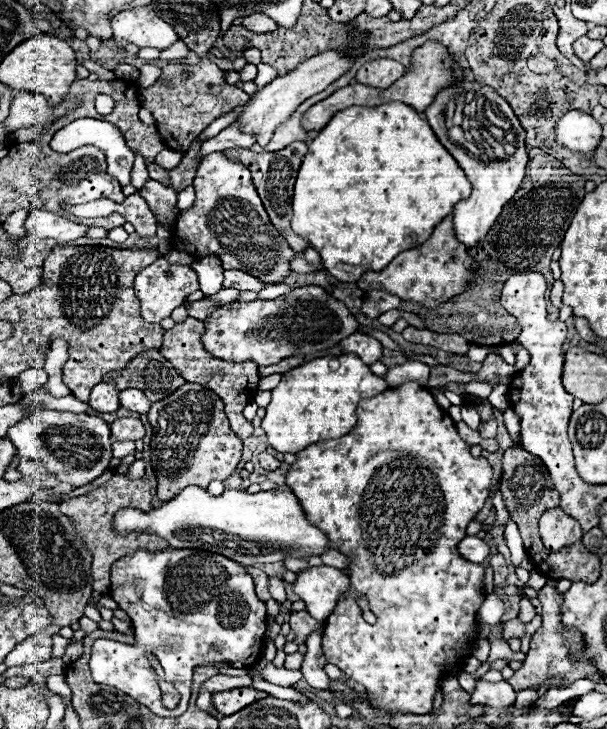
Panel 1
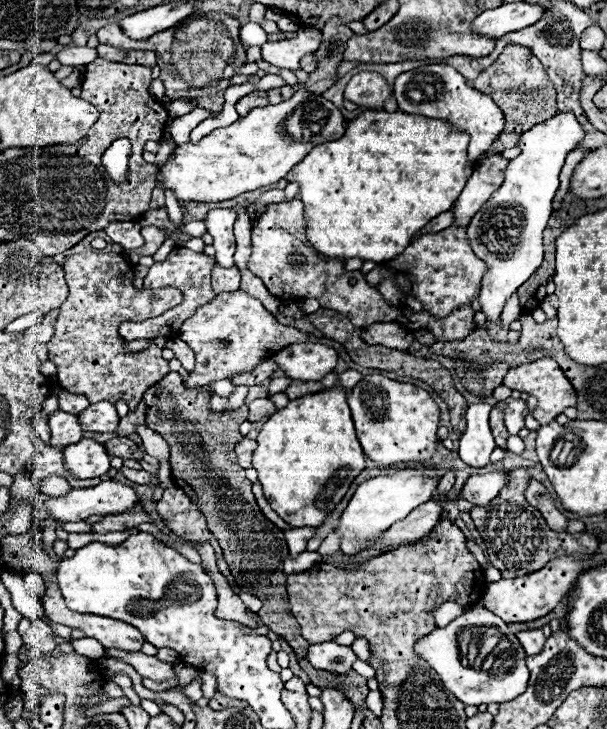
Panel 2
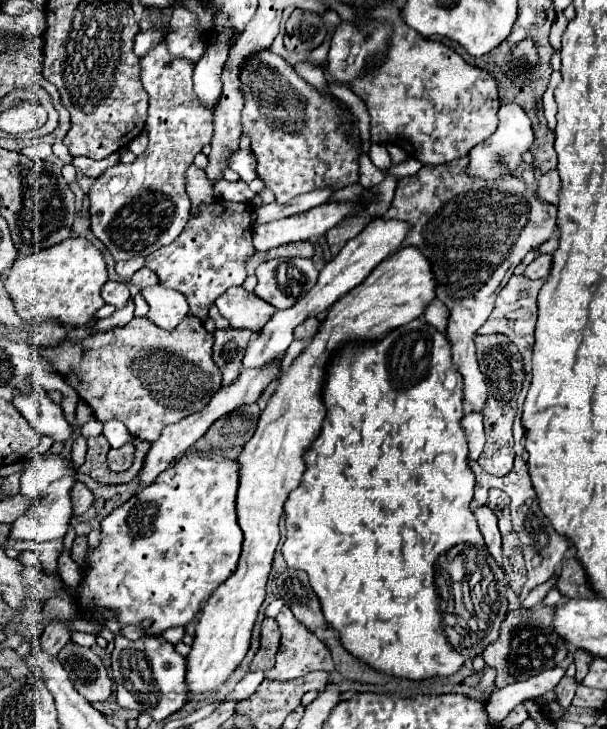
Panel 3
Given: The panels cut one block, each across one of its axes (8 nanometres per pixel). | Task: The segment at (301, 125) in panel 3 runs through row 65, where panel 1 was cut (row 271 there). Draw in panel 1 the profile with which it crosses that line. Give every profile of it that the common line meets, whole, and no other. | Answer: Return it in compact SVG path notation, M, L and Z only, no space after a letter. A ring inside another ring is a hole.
M226 152L204 156L196 170L194 188L194 204L178 214L172 230L174 250L186 252L194 258L218 256L226 270L244 270L264 280L264 284L280 282L290 274L290 260L294 258L294 250L272 226L254 188L248 166L232 160L226 156Z

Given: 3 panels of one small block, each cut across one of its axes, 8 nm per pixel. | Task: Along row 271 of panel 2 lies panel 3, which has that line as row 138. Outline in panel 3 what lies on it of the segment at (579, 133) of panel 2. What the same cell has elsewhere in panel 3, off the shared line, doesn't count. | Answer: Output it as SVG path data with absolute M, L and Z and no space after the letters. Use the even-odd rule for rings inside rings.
M504 104L498 110L498 130L486 138L484 142L480 142L478 146L474 146L468 154L470 162L466 166L466 174L470 178L480 178L480 180L488 180L488 182L498 182L504 176L514 176L516 170L522 164L522 154L528 152L534 144L534 130L532 130L532 122L528 118L528 114L518 106L518 104Z

